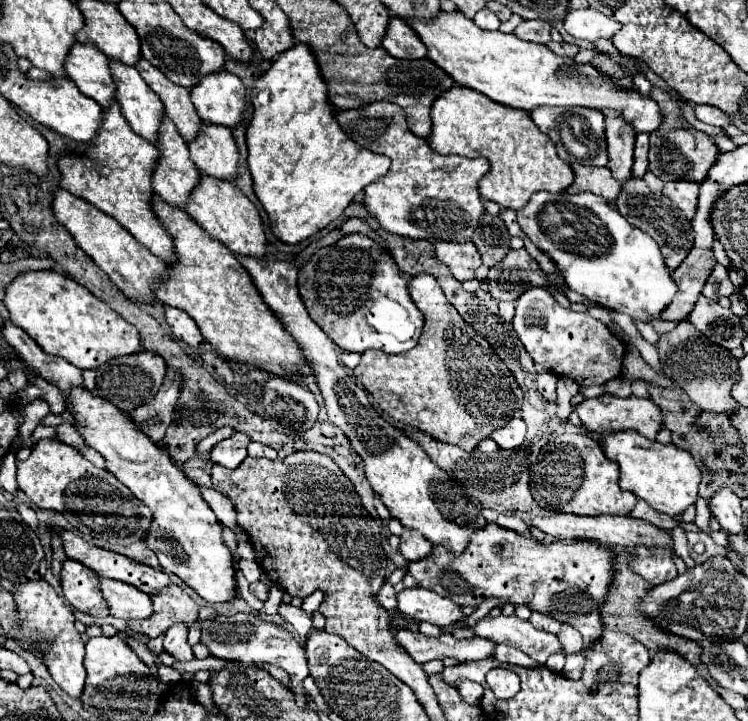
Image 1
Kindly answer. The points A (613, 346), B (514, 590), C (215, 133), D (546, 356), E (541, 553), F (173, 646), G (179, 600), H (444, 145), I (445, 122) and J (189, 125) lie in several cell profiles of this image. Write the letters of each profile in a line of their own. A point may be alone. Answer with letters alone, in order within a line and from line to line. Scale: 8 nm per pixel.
A D
B E
C
F
G
H I
J

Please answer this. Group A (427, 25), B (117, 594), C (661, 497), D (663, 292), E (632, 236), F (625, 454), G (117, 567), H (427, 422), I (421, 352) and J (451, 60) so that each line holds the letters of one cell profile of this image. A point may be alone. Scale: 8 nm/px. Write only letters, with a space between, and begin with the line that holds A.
A J
B
C F
D E
G
H I

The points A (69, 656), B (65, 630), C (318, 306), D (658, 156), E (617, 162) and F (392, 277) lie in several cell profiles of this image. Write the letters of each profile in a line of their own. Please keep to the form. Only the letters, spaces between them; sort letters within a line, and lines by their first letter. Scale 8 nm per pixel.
A B
C F
D
E

